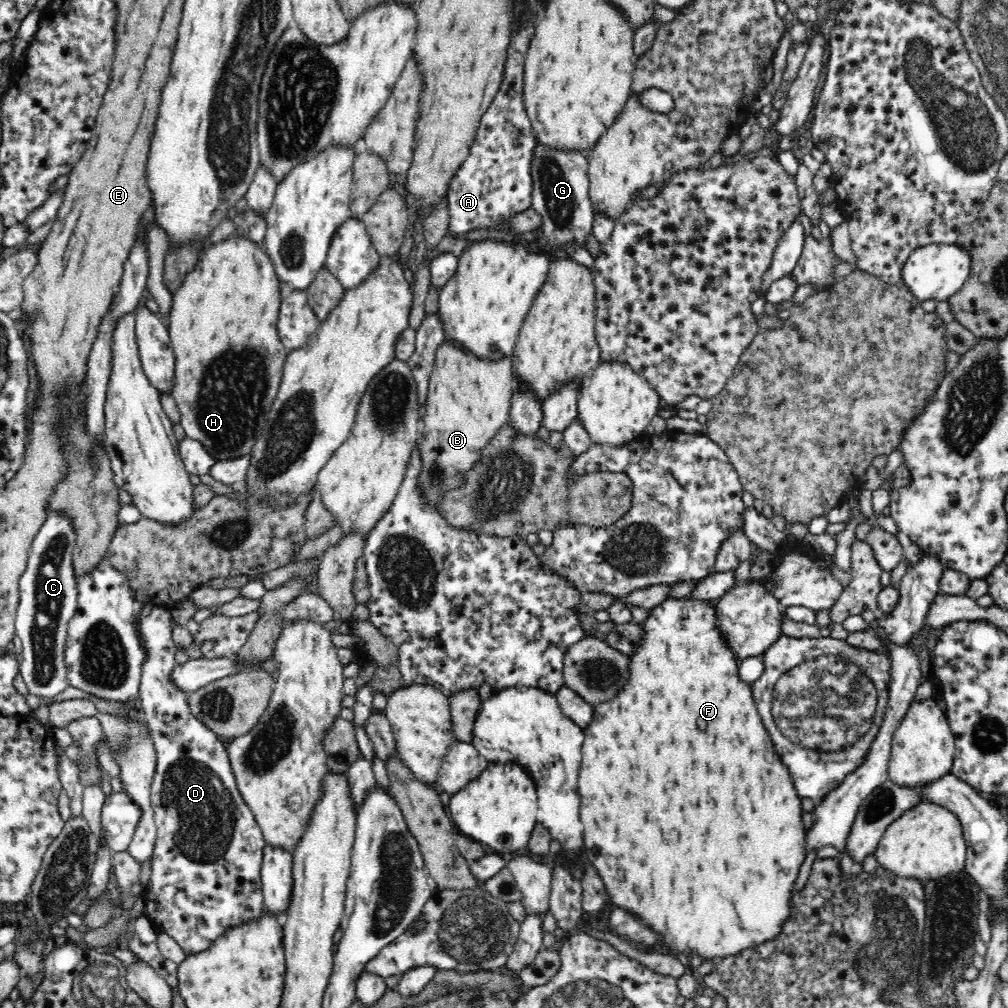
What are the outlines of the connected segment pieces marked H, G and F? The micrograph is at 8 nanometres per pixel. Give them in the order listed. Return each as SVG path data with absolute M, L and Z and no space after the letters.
M235 231L223 240L209 242L180 288L171 294L172 305L165 322L175 354L175 385L171 395L180 409L186 437L202 442L216 461L252 453L280 388L289 350L277 331L282 300L278 283L274 263L265 247Z
M536 138L534 142L534 150L532 150L532 160L530 160L530 175L532 175L532 204L538 215L540 215L543 225L543 234L549 240L549 244L553 246L560 246L566 242L579 242L579 244L586 244L586 236L592 230L592 220L594 220L594 205L589 197L589 162L586 152L579 150L579 148L572 148L566 152L566 148L556 148L544 144Z
M668 596L654 608L646 609L647 617L636 625L642 627L639 644L628 654L628 682L616 696L606 702L592 705L590 724L582 730L582 764L577 780L582 798L580 820L584 824L584 848L588 860L598 870L608 888L611 903L640 917L648 927L660 935L657 949L686 954L693 952L702 959L736 955L758 944L775 940L779 929L791 912L792 888L798 868L804 862L806 828L802 823L801 797L789 770L777 753L758 712L752 685L738 674L739 658L727 643L719 622L717 608L712 600L689 596Z

